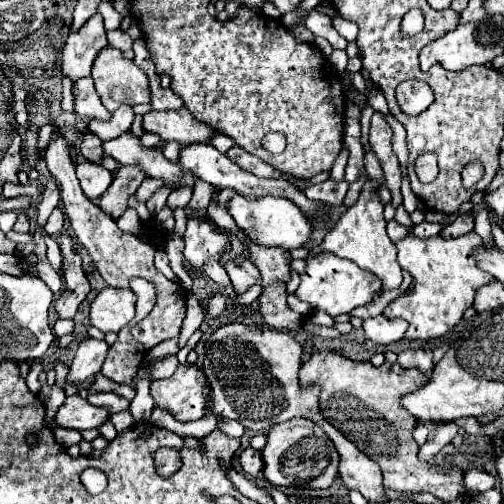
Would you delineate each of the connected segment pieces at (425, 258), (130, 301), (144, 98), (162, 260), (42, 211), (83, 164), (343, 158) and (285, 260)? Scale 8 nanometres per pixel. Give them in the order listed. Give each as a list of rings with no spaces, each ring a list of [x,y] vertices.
[[[467,233],[457,239],[417,239],[413,235],[407,235],[405,239],[397,241],[397,247],[399,265],[413,275],[413,285],[409,293],[391,301],[383,315],[389,319],[405,319],[409,323],[409,331],[405,333],[407,339],[429,341],[433,337],[443,337],[445,333],[449,333],[461,321],[465,309],[473,305],[477,289],[493,281],[489,273],[477,267],[475,251],[481,249],[481,237],[475,233]]]
[[[103,289],[91,303],[91,325],[103,333],[119,333],[135,315],[135,293],[131,289]]]
[[[105,47],[93,63],[91,77],[101,103],[109,111],[115,111],[119,105],[133,107],[151,103],[147,75],[133,61],[125,59],[119,49]]]
[[[163,247],[157,249],[157,253],[155,253],[155,267],[157,267],[167,279],[171,279],[171,281],[179,281],[177,275],[175,275],[175,273],[171,271],[171,267],[169,267],[169,257],[167,257],[167,253],[165,253]]]
[[[49,177],[45,181],[45,191],[43,191],[43,197],[37,205],[37,223],[39,225],[45,225],[47,217],[51,215],[51,211],[59,205],[59,197],[61,197],[61,189],[59,185],[53,181],[53,177]]]
[[[83,159],[77,163],[75,171],[77,171],[77,177],[79,177],[79,181],[81,181],[83,193],[85,193],[91,201],[99,199],[99,197],[109,189],[111,179],[113,179],[113,175],[111,175],[107,169],[103,169],[101,165],[93,165],[93,163],[89,163],[89,161],[83,161]]]
[[[342,147],[341,153],[339,153],[335,163],[333,164],[333,167],[330,170],[329,178],[335,181],[342,181],[344,179],[348,155],[348,149],[346,147]]]
[[[249,241],[249,253],[255,261],[255,267],[261,271],[263,277],[263,287],[271,285],[275,281],[289,281],[289,253],[285,249],[277,249],[277,247],[261,247],[257,243]]]

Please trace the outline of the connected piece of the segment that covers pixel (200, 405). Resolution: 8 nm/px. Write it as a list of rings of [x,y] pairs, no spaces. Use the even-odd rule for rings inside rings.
[[[179,365],[173,377],[151,381],[155,405],[175,415],[179,421],[201,419],[207,407],[205,375],[193,365]]]

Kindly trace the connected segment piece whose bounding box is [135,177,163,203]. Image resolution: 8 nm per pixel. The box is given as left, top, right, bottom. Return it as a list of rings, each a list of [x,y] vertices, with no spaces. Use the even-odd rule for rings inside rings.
[[[147,177],[143,183],[141,183],[141,187],[137,189],[137,193],[135,193],[135,199],[137,201],[141,201],[141,203],[145,203],[157,189],[163,186],[163,181],[161,179],[153,179]]]

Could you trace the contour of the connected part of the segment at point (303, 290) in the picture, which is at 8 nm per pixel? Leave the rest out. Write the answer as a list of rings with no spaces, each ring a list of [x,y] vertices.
[[[319,253],[309,257],[307,269],[301,275],[301,285],[295,291],[295,295],[301,301],[307,301],[315,311],[325,311],[331,317],[337,317],[371,303],[374,295],[382,291],[381,288],[381,280],[376,275],[357,267],[353,261],[339,259],[333,253]]]

